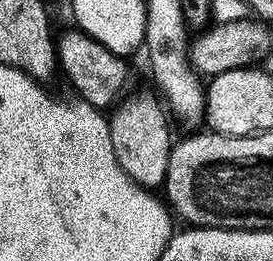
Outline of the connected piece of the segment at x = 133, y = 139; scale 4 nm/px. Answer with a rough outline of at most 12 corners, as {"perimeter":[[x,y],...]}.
{"perimeter":[[131,95],[108,119],[133,182],[164,182],[174,142],[165,104]]}

